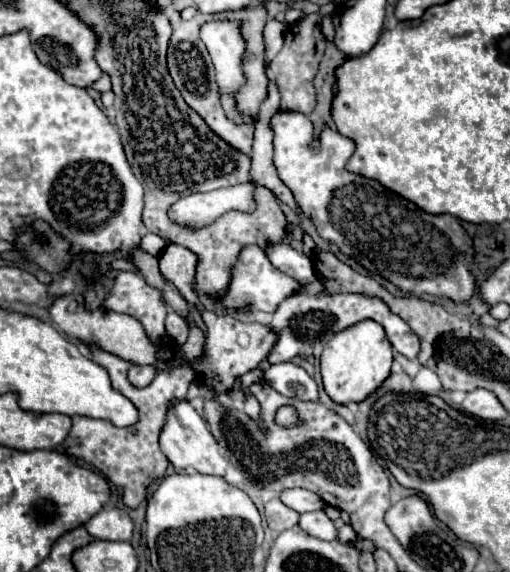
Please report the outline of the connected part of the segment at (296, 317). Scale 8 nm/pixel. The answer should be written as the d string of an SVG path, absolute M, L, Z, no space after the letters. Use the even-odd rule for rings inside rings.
M315 280L309 286L303 288L303 294L293 294L287 300L283 300L283 304L279 304L279 308L273 312L271 316L271 328L275 328L275 332L279 332L279 340L275 342L275 348L269 352L267 360L271 364L279 364L279 362L289 362L295 356L303 356L309 358L313 356L313 350L319 342L329 342L331 336L335 336L337 332L351 328L363 320L375 320L383 326L391 346L401 352L407 358L417 356L419 352L419 338L417 334L399 318L395 316L379 298L369 298L363 294L333 294L333 296L319 296L319 292L323 290L321 282Z

